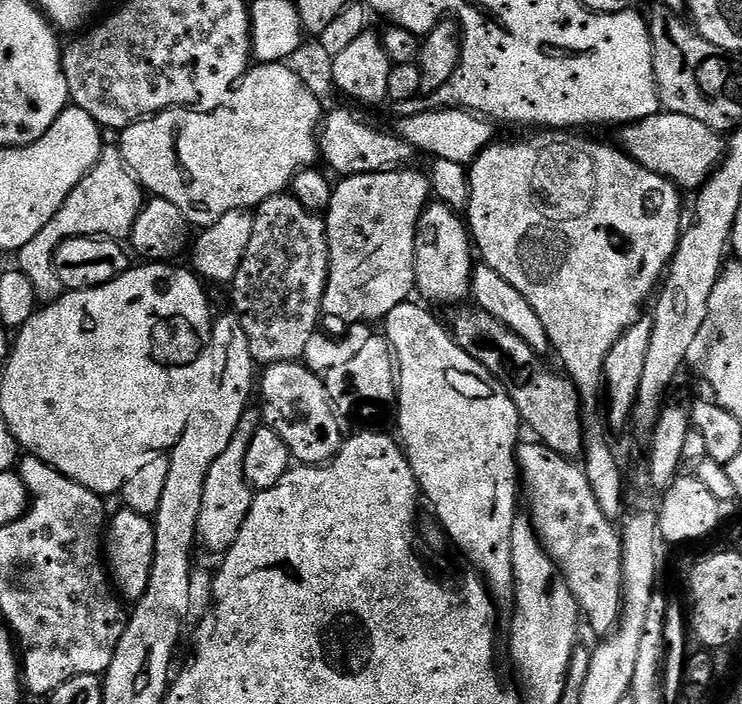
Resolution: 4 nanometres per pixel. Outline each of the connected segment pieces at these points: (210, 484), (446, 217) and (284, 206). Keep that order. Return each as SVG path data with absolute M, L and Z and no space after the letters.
M252 410L245 412L244 417L238 422L238 430L234 438L230 438L230 446L226 446L226 450L222 450L218 458L214 458L214 466L206 476L206 490L202 494L202 510L196 523L196 530L199 543L201 545L204 543L210 551L217 554L223 554L232 547L250 514L254 489L246 478L244 459L257 429L257 413Z
M443 202L429 203L416 227L416 287L419 295L451 306L467 301L472 291L472 256L474 244L461 213Z
M291 194L272 196L266 202L262 202L255 209L252 222L252 233L250 234L250 246L246 246L246 254L242 258L242 266L238 266L238 274L232 280L230 291L232 291L232 304L236 307L235 315L240 321L242 330L246 330L246 338L250 342L250 354L254 354L257 365L267 366L270 364L290 364L300 362L304 359L304 351L310 343L310 338L318 334L316 328L324 316L324 295L328 286L328 226L323 215L310 211L298 198Z

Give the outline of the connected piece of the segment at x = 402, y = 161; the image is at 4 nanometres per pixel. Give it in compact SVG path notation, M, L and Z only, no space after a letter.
M340 108L337 112L327 113L322 124L322 133L318 144L322 155L334 171L340 172L341 177L370 174L371 172L389 172L392 168L407 165L414 150L395 131L383 132L364 120L359 120L352 112Z

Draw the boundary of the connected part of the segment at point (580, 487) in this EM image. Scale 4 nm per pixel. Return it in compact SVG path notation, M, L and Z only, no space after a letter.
M553 455L552 468L544 460L532 460L522 468L522 484L532 488L530 519L544 549L576 594L580 611L596 632L608 634L619 625L624 598L622 536L617 525L598 506L583 467L569 457Z

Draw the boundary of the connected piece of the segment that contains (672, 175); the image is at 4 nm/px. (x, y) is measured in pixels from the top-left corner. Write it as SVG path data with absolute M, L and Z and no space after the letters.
M661 110L655 116L627 125L621 132L624 133L621 134L619 143L627 155L631 156L633 160L637 160L646 170L657 172L660 176L672 181L681 190L703 188L713 172L720 167L720 161L726 155L726 144L721 133L706 126L706 122L698 122L698 118L686 118L686 114L674 114Z

